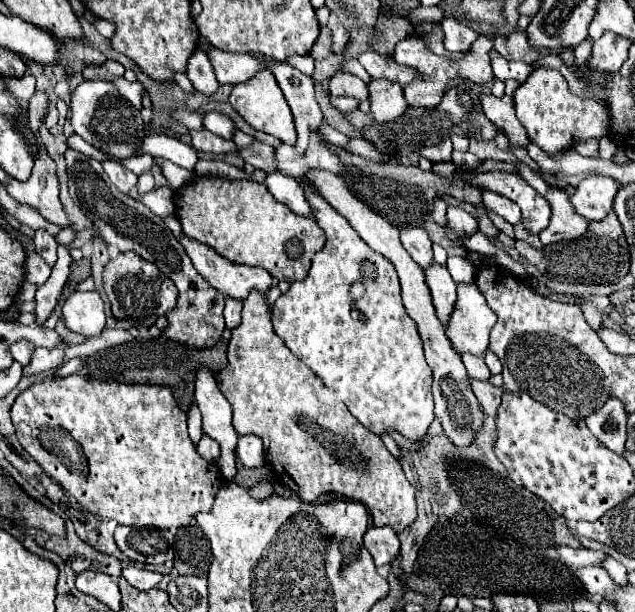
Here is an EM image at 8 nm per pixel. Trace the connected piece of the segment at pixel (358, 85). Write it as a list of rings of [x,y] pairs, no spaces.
[[[339,70],[331,80],[329,80],[329,92],[331,96],[351,96],[357,100],[367,100],[369,92],[367,86],[361,78]]]

